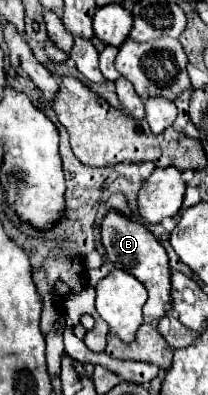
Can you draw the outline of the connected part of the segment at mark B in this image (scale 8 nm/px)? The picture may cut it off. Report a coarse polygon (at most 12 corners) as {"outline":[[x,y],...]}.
{"outline":[[110,212],[102,244],[146,286],[144,316],[172,312],[166,250],[138,222]]}

